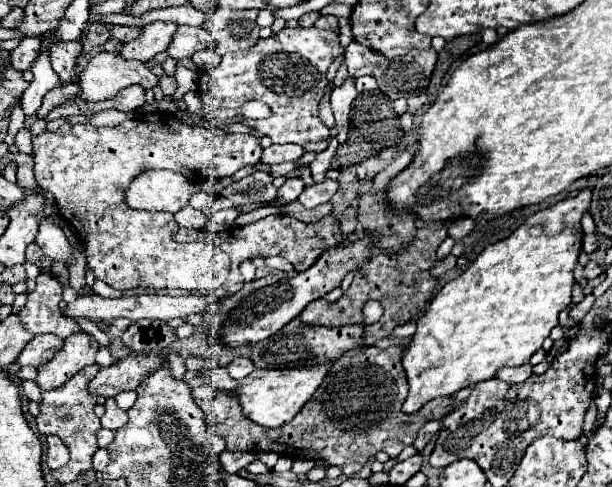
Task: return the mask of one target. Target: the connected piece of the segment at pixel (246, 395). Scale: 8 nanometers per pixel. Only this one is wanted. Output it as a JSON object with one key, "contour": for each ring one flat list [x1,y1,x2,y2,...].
{"contour":[[315,365,315,367,301,367,301,369,255,369,243,381,235,381,229,377,229,373,223,367,217,367,209,373,209,379,217,389,237,395,241,403,241,411,247,419,251,419,261,427,281,427,289,423,311,399,315,389,325,379,327,369,329,365]]}

